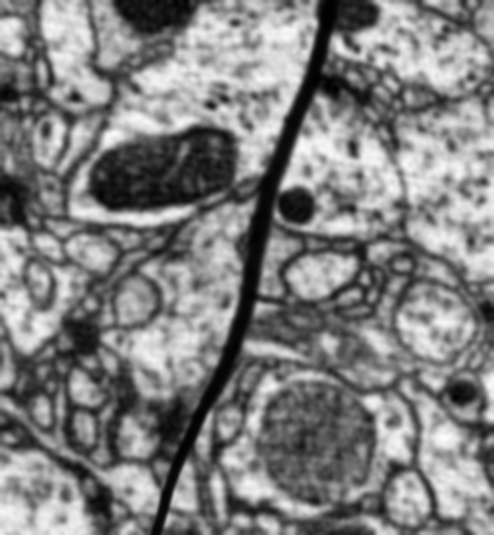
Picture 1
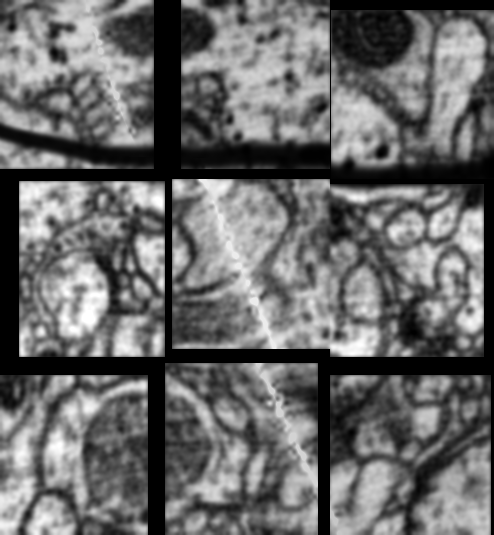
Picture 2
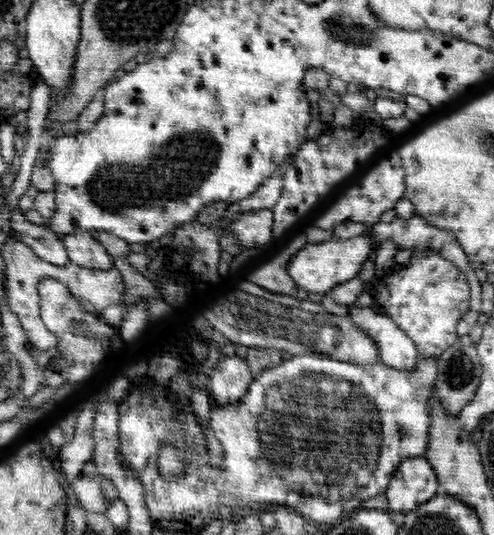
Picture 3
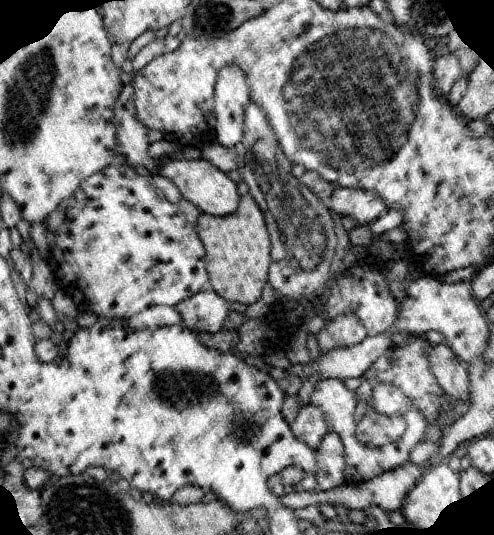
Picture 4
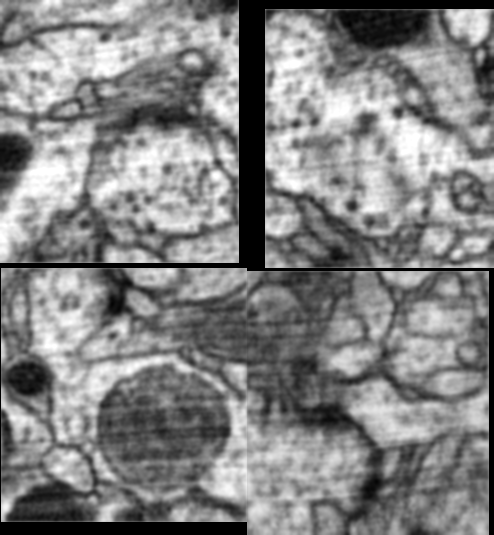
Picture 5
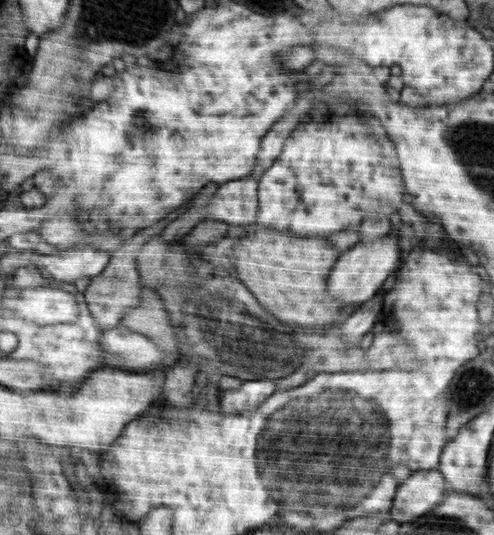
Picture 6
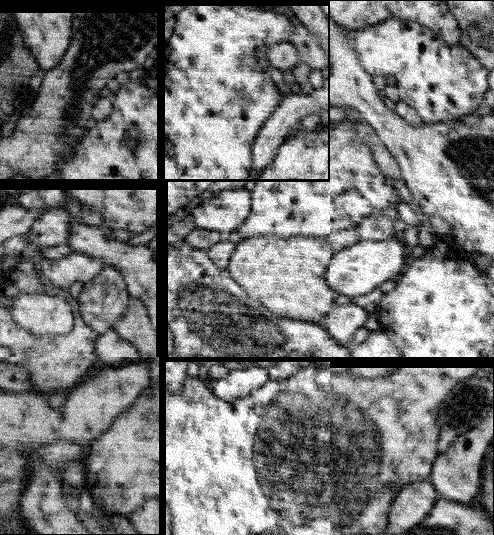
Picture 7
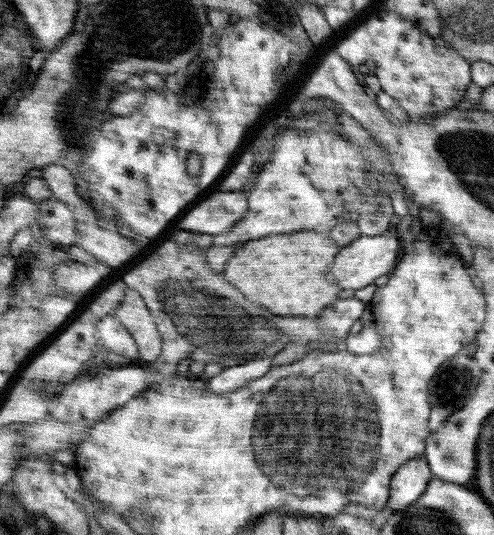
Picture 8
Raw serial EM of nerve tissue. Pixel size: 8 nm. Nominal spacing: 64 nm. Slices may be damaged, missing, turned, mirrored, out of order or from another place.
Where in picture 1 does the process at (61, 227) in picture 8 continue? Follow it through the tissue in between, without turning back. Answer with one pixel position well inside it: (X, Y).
(90, 250)

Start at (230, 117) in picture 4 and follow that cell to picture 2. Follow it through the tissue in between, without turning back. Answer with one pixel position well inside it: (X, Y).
(11, 481)

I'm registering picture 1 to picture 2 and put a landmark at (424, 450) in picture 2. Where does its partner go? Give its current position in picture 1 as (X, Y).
(88, 458)

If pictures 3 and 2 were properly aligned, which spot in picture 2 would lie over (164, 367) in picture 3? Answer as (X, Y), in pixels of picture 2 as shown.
(306, 420)

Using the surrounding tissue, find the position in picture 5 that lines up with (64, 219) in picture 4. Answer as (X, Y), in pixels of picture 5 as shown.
(106, 145)

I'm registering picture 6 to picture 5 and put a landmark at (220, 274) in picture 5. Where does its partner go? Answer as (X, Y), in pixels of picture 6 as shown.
(283, 293)

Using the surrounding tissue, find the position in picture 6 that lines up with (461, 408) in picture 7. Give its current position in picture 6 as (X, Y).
(466, 393)

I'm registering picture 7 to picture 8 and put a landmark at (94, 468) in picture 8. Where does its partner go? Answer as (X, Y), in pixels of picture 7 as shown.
(103, 481)

